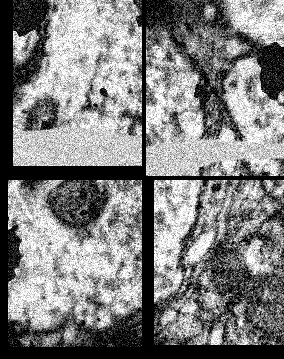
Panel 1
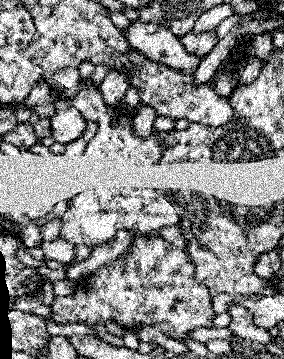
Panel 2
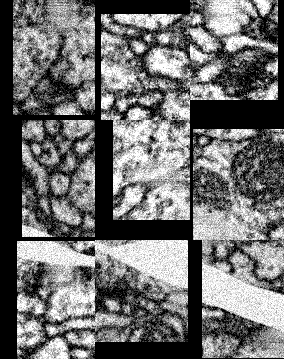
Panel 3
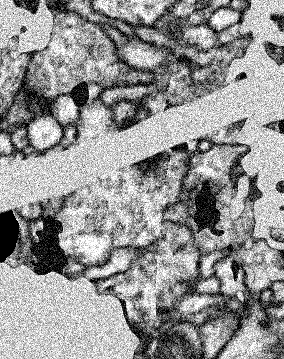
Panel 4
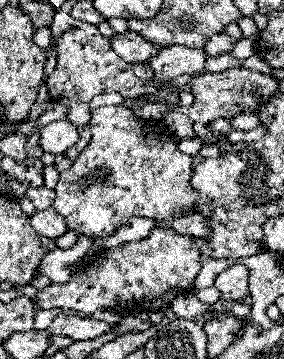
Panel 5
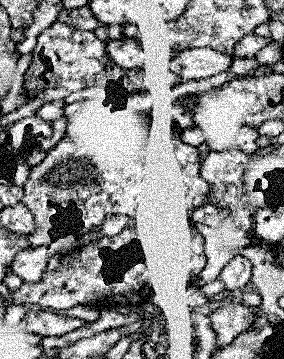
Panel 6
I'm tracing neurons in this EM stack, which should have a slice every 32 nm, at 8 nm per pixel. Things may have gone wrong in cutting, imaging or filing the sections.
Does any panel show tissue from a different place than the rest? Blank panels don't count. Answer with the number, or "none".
1

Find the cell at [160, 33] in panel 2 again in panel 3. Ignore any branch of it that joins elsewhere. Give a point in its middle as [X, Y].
[172, 63]

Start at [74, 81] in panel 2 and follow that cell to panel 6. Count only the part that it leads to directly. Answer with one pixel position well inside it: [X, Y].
[52, 111]

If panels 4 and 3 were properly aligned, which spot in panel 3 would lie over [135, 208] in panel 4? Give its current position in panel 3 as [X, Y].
[151, 146]

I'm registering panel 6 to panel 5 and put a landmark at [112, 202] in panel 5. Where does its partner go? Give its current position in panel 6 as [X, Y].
[86, 199]

